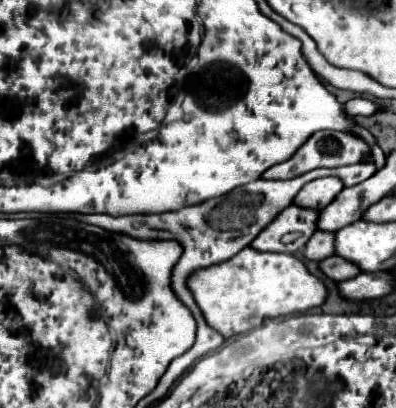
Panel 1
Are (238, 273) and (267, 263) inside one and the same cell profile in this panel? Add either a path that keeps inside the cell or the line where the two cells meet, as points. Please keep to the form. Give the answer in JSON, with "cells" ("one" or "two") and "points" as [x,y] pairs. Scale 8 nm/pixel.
{"cells":"one","points":[[253,287]]}

